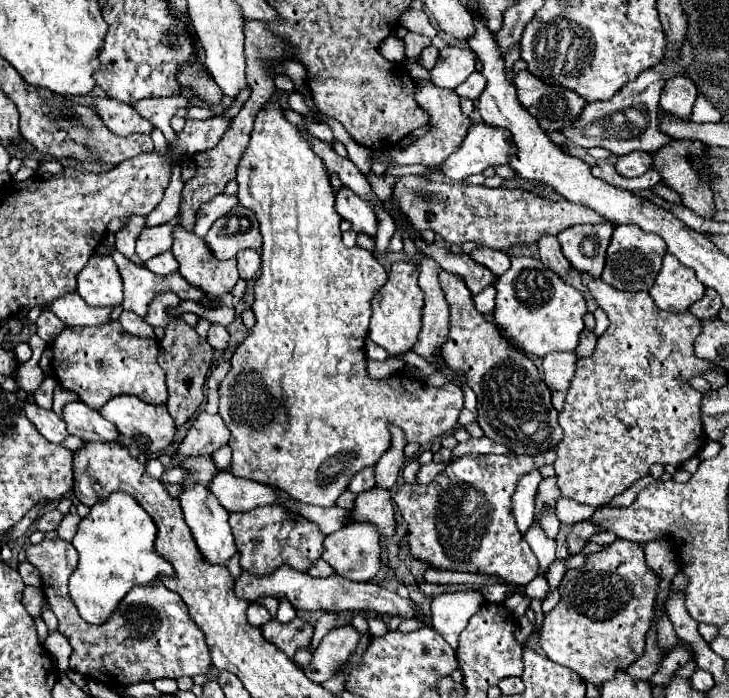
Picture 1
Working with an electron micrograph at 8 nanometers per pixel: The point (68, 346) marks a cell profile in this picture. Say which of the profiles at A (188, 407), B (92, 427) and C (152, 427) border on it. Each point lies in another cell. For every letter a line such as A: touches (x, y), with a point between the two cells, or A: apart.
A: touches (163, 371)
B: touches (87, 404)
C: touches (131, 395)

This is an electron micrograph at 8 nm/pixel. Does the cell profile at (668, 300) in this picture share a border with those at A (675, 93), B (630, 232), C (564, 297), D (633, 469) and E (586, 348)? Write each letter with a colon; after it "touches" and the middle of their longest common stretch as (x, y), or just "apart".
A: apart
B: touches (658, 271)
C: apart
D: touches (664, 309)
E: apart

